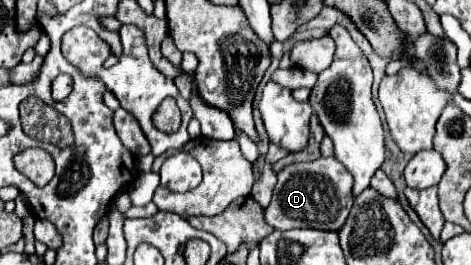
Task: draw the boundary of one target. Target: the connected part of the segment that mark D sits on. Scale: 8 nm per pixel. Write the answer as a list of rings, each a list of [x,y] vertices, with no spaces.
[[[321,157],[311,163],[293,163],[277,173],[277,185],[273,189],[271,205],[265,209],[265,219],[275,229],[333,229],[339,231],[351,209],[351,173],[335,159]]]

